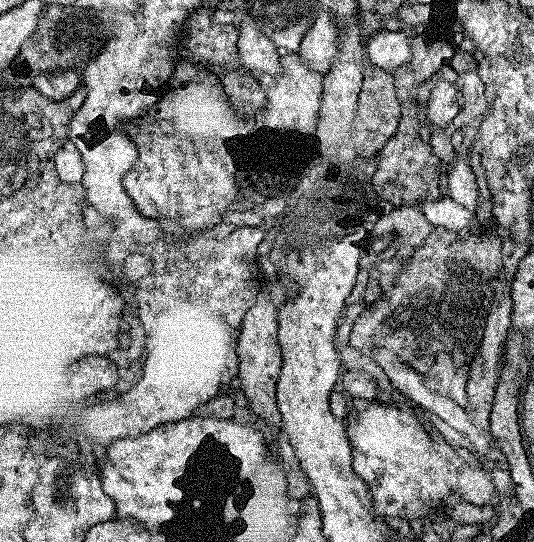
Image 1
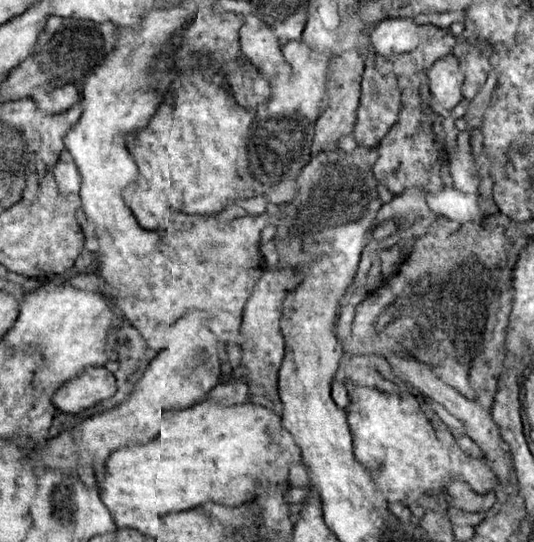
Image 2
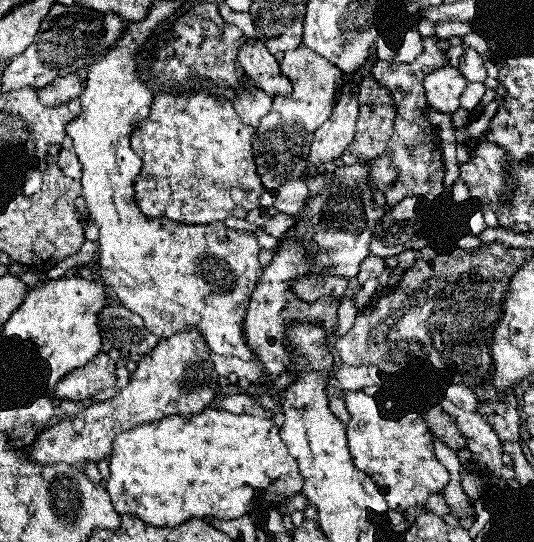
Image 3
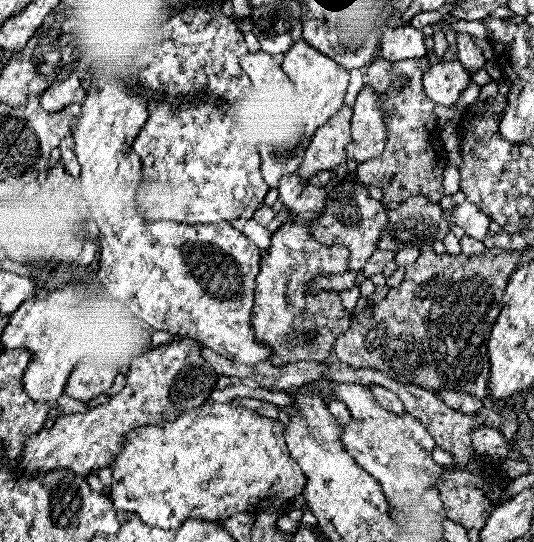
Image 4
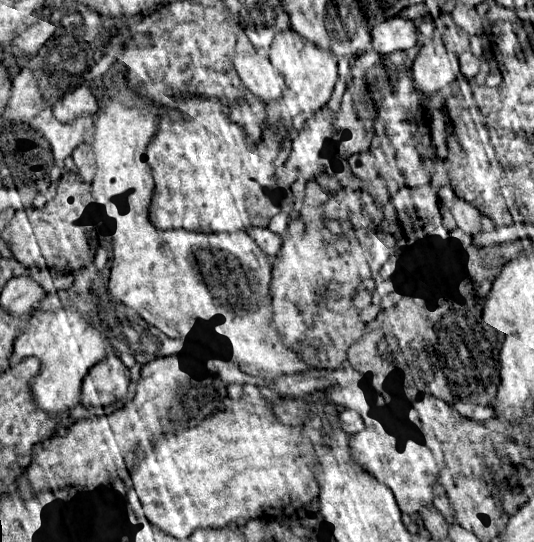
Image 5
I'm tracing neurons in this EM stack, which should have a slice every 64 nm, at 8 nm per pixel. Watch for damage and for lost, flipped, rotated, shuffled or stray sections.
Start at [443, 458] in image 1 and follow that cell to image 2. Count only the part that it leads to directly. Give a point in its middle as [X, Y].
[391, 435]

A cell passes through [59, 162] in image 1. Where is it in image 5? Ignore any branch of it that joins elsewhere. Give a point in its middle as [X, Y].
[85, 159]

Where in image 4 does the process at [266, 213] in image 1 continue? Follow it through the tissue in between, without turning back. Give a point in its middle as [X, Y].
[299, 197]

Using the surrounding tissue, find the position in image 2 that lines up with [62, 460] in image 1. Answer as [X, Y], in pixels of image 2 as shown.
[60, 472]

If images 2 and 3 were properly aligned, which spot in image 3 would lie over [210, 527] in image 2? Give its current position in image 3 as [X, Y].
[208, 539]

